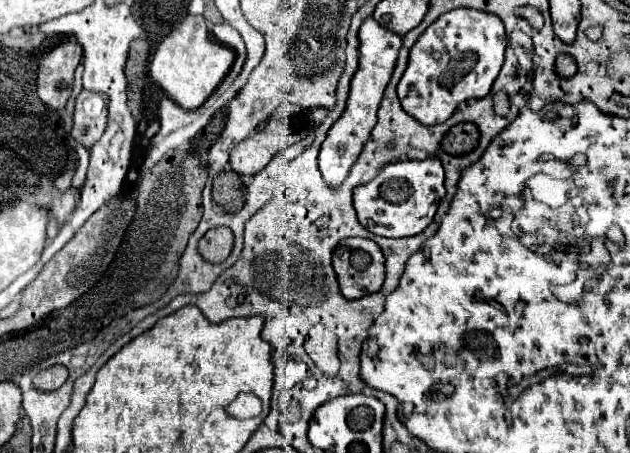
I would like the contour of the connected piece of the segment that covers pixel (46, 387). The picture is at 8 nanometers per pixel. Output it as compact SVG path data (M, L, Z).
M51 366L43 372L39 372L35 378L33 378L33 386L37 390L43 390L43 392L51 392L51 390L57 390L61 388L61 384L67 380L67 368L65 366Z

